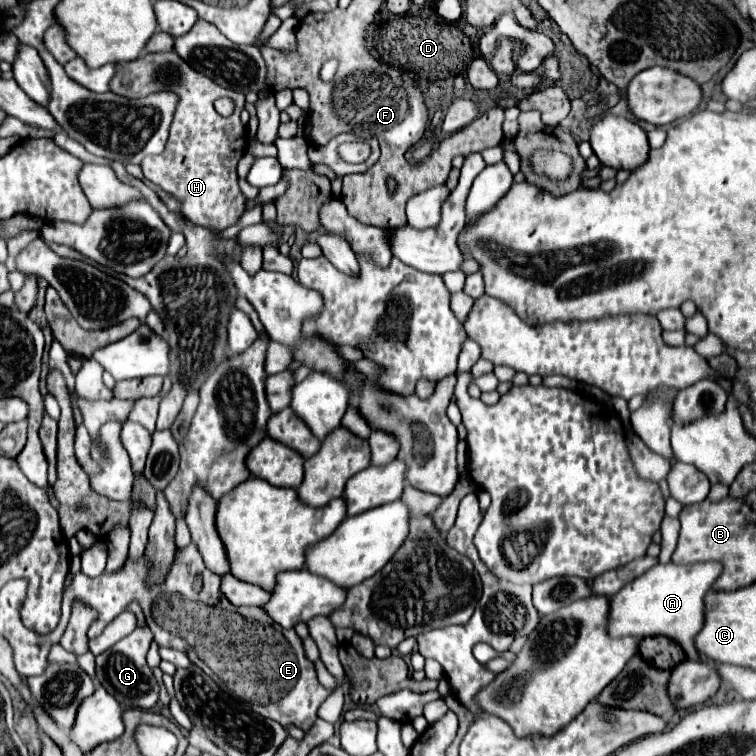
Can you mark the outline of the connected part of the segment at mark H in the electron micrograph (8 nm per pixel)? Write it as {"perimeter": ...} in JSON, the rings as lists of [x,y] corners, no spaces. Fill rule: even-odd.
{"perimeter":[[[158,52],[158,54],[144,54],[138,60],[132,62],[120,62],[116,80],[112,80],[112,92],[126,96],[126,98],[144,98],[154,92],[174,92],[178,94],[178,108],[174,112],[174,120],[170,126],[170,138],[166,142],[166,148],[158,156],[148,156],[142,162],[142,172],[144,176],[158,184],[162,190],[166,190],[170,196],[174,196],[180,202],[180,212],[196,226],[208,228],[212,232],[222,232],[242,218],[246,212],[246,198],[238,188],[238,176],[236,176],[236,164],[238,160],[246,154],[248,146],[248,136],[246,136],[246,126],[240,122],[240,112],[244,108],[244,96],[238,92],[232,92],[228,88],[218,86],[212,82],[208,76],[192,70],[176,52]],[[220,96],[228,96],[234,100],[234,114],[224,118],[214,110],[214,100]]]}

